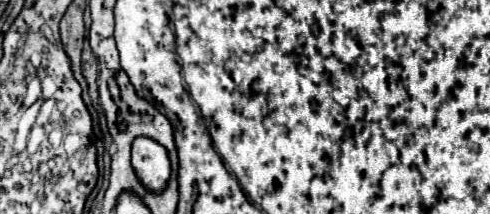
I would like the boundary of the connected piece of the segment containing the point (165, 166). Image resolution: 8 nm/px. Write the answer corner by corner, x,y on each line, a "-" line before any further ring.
138,137
131,149
131,164
137,180
155,194
167,188
171,178
171,160
167,150
153,138

